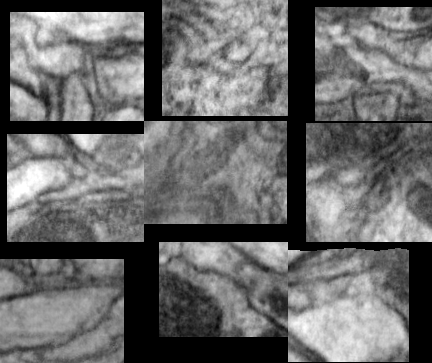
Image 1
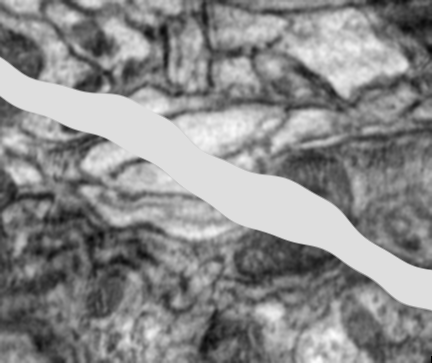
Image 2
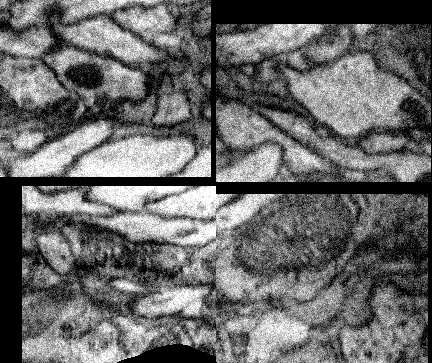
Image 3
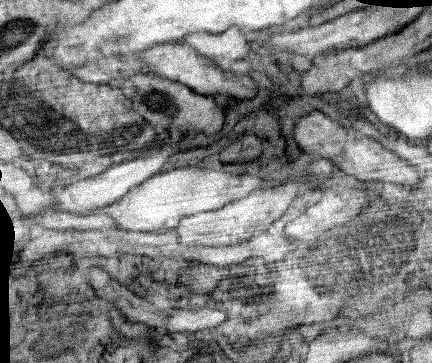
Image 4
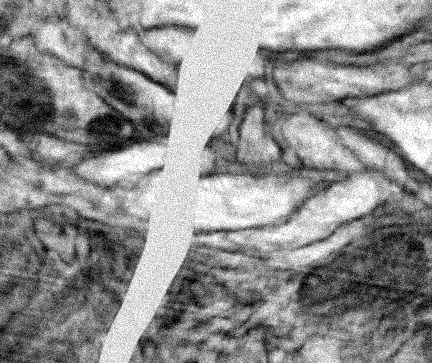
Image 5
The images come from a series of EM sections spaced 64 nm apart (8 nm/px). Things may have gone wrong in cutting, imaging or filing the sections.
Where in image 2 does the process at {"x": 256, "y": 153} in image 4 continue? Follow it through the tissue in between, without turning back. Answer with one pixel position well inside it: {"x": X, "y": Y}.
{"x": 185, "y": 39}

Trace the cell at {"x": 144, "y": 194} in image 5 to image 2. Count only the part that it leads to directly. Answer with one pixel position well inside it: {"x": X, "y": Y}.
{"x": 228, "y": 131}

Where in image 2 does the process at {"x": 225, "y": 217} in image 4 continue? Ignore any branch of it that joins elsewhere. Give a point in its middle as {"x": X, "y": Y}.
{"x": 382, "y": 104}

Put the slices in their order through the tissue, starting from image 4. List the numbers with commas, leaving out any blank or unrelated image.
4, 3, 5, 1, 2

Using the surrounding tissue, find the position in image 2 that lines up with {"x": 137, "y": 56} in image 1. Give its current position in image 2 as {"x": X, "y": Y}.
{"x": 254, "y": 6}

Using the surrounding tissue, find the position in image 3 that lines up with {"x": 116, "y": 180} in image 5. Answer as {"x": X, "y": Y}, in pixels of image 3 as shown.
{"x": 72, "y": 160}

